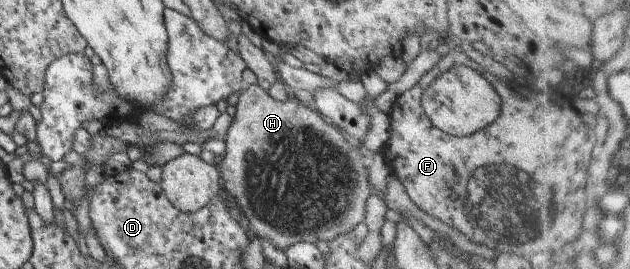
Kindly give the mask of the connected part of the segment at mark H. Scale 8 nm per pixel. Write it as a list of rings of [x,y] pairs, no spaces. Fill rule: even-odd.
[[[258,84],[242,89],[232,123],[225,135],[225,152],[217,165],[222,178],[221,192],[230,195],[248,221],[248,232],[255,238],[268,240],[276,249],[285,250],[300,242],[329,242],[340,234],[361,231],[365,203],[370,195],[367,180],[368,155],[324,119],[309,104],[289,98],[284,102],[272,99]]]

